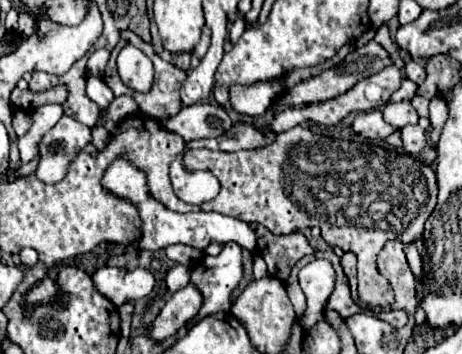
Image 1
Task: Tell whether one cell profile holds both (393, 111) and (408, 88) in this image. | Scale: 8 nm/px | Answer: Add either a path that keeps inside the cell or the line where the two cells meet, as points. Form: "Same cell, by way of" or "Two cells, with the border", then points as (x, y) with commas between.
Two cells, with the border (390, 101), (411, 101)

